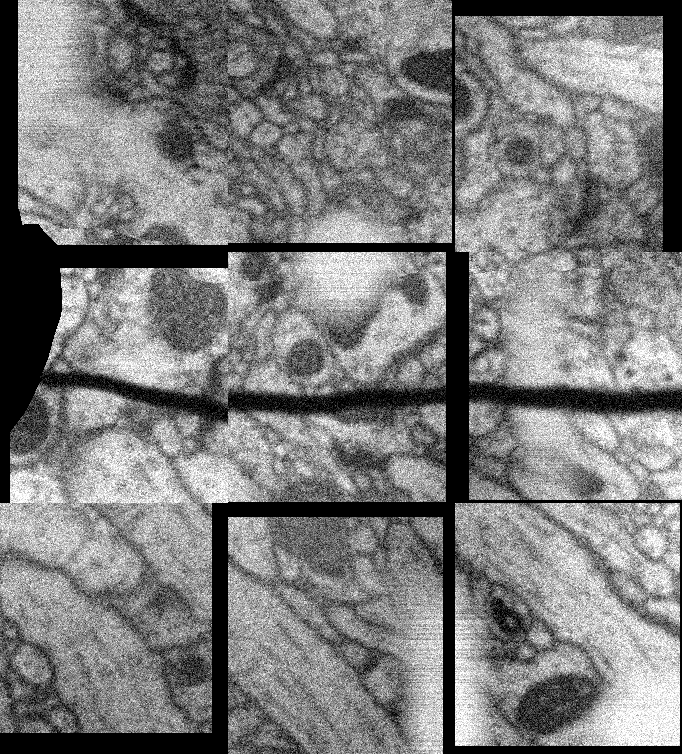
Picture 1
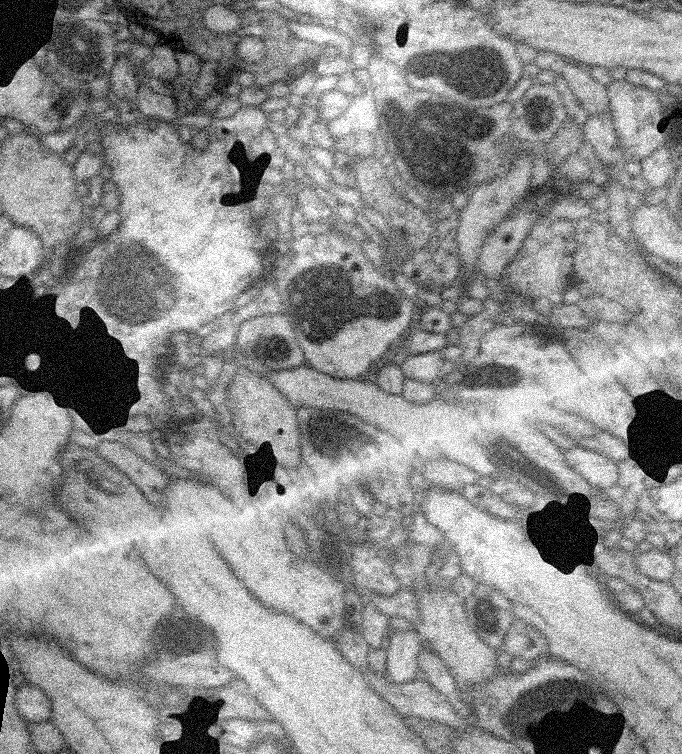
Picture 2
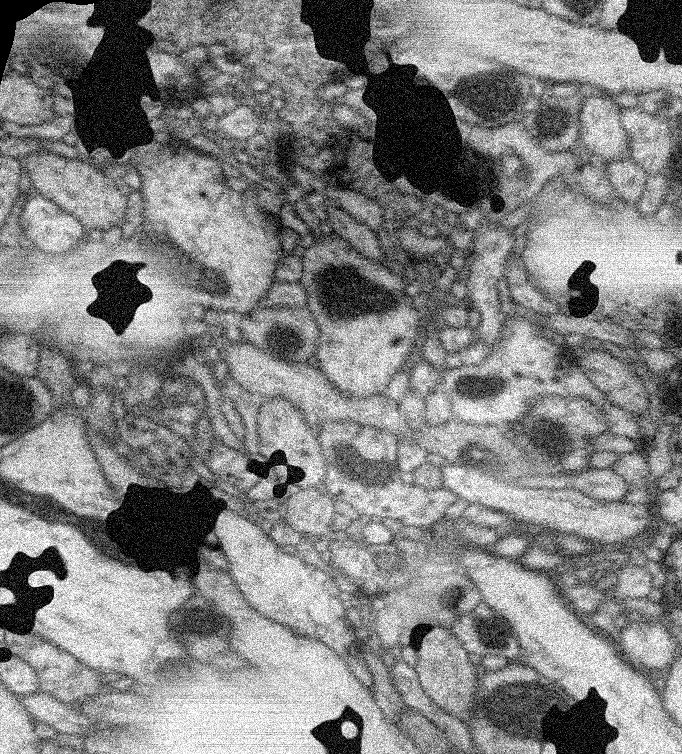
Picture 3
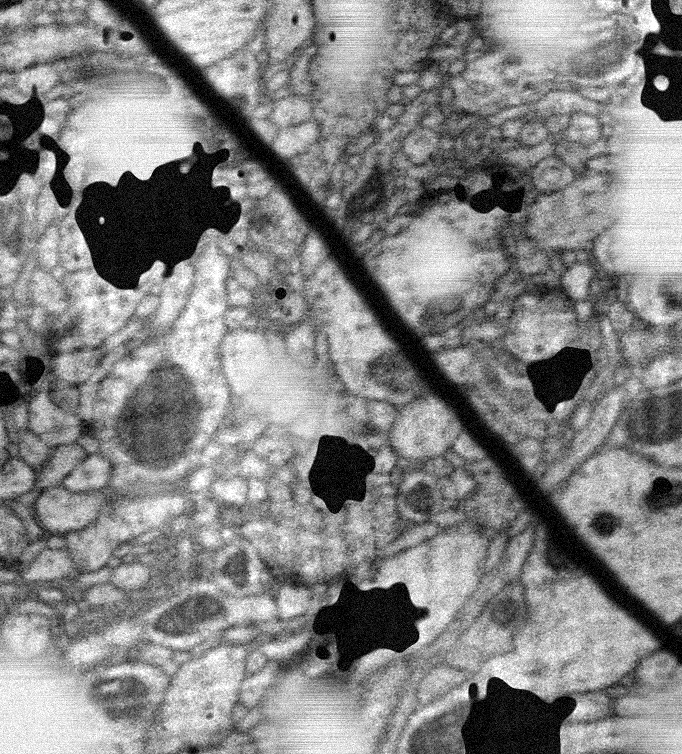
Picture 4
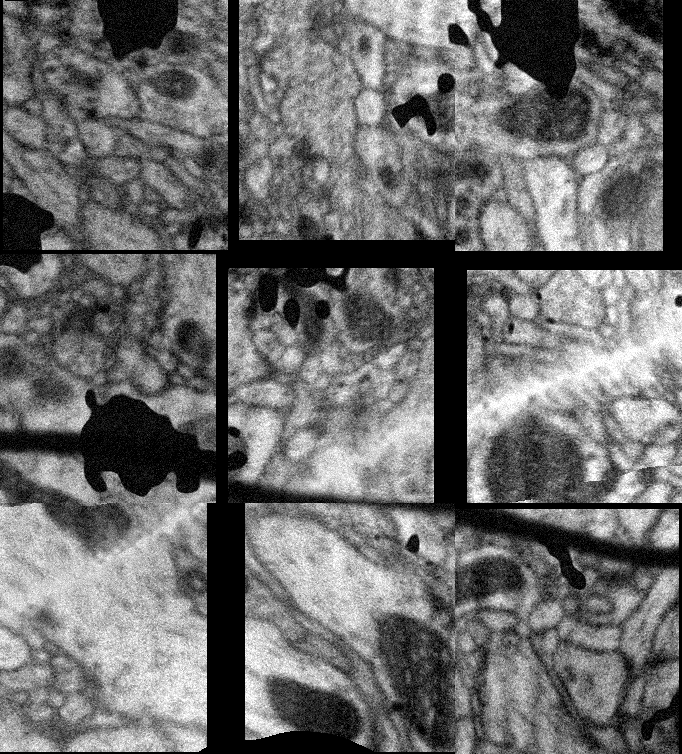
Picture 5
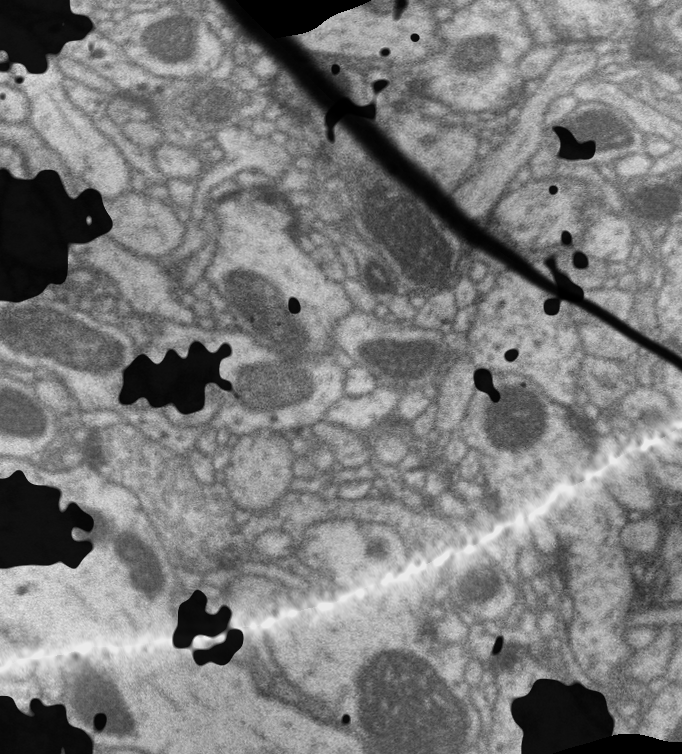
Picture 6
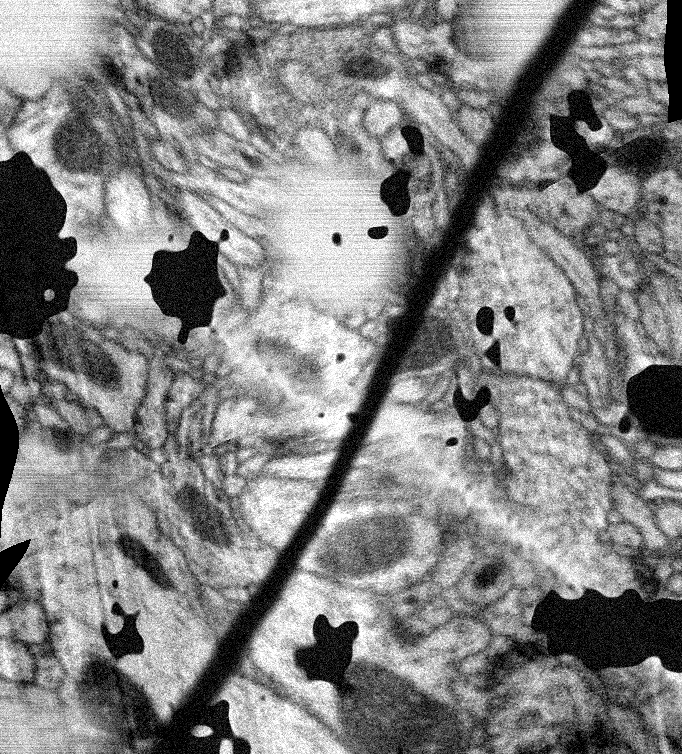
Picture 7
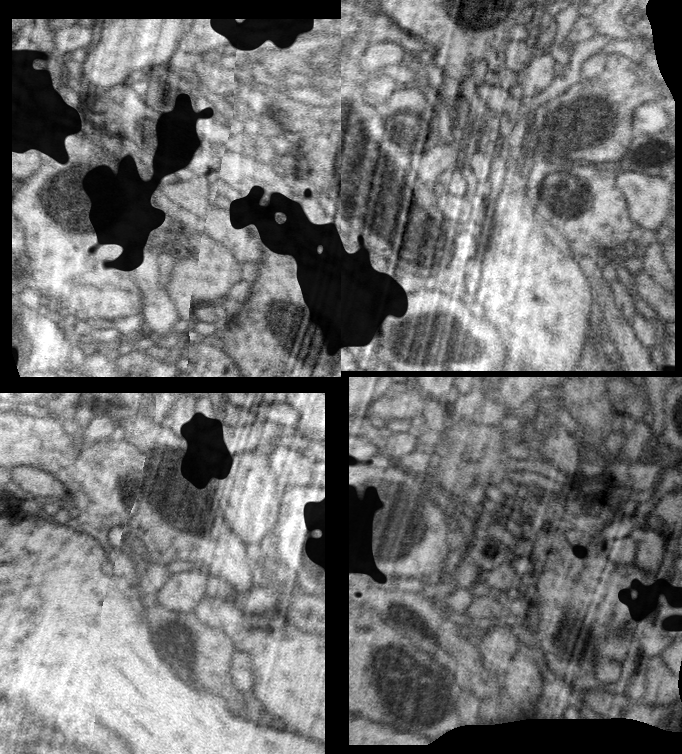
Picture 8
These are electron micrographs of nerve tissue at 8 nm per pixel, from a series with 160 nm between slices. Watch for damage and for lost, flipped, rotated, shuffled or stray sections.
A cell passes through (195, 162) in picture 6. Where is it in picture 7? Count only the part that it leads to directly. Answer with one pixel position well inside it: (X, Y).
(199, 214)

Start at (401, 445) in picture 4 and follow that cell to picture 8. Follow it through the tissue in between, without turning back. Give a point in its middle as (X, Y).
(246, 489)

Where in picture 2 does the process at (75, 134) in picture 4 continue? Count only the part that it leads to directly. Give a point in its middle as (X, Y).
(594, 97)

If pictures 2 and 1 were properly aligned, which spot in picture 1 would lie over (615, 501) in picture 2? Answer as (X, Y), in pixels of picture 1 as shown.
(623, 480)

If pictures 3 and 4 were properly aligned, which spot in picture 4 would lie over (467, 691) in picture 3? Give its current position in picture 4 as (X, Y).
(192, 694)

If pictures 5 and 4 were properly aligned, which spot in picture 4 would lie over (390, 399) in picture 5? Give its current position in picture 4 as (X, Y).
(245, 316)

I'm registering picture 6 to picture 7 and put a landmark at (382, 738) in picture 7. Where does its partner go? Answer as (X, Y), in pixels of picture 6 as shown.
(413, 733)

